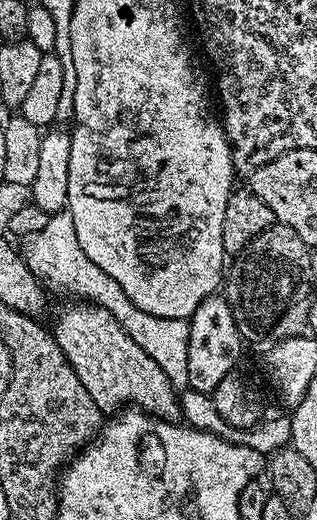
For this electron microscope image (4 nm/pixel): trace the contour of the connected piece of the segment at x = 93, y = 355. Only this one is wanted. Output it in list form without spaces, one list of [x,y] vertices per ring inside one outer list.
[[[76,302],[73,305],[73,308],[66,309],[57,318],[54,335],[62,354],[66,354],[70,366],[74,366],[74,374],[78,374],[78,382],[86,386],[90,398],[94,398],[101,413],[112,414],[121,406],[131,406],[133,409],[149,412],[159,420],[179,421],[181,408],[178,389],[170,382],[170,378],[166,378],[166,374],[162,374],[162,366],[158,366],[158,362],[154,362],[154,358],[150,358],[150,354],[146,354],[146,350],[142,350],[142,346],[138,346],[138,342],[134,342],[130,334],[126,334],[126,330],[114,318],[114,314],[110,314],[110,310],[87,302]]]

